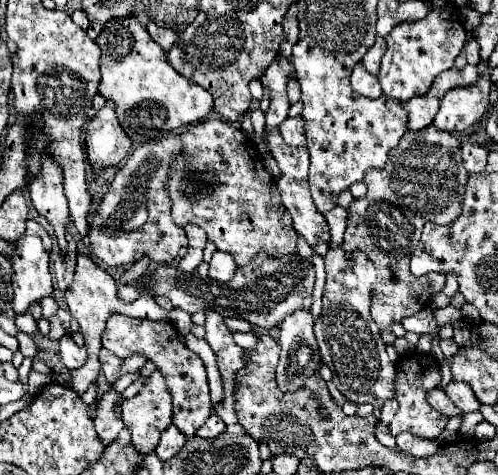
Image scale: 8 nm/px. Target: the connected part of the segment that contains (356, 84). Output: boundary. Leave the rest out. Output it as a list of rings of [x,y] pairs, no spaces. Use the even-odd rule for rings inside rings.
[[[357,64],[353,68],[353,74],[351,74],[351,88],[361,94],[361,96],[369,96],[369,98],[379,98],[383,92],[381,92],[381,86],[379,86],[379,80],[377,76],[369,74],[363,64]]]

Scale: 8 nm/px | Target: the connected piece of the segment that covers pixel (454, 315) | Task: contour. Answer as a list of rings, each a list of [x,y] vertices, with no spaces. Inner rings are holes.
[[[445,306],[445,308],[439,308],[439,310],[435,310],[435,320],[437,320],[437,324],[439,326],[443,326],[443,324],[453,324],[453,322],[457,322],[461,318],[461,310],[455,308],[455,306]]]

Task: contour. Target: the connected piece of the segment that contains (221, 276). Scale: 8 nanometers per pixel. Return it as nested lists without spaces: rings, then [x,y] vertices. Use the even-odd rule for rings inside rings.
[[[215,252],[213,258],[211,258],[211,262],[209,262],[208,276],[213,280],[220,280],[225,283],[233,278],[236,269],[235,261],[229,254]]]

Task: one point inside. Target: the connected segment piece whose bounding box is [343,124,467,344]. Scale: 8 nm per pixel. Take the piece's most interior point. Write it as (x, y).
(424, 180)

